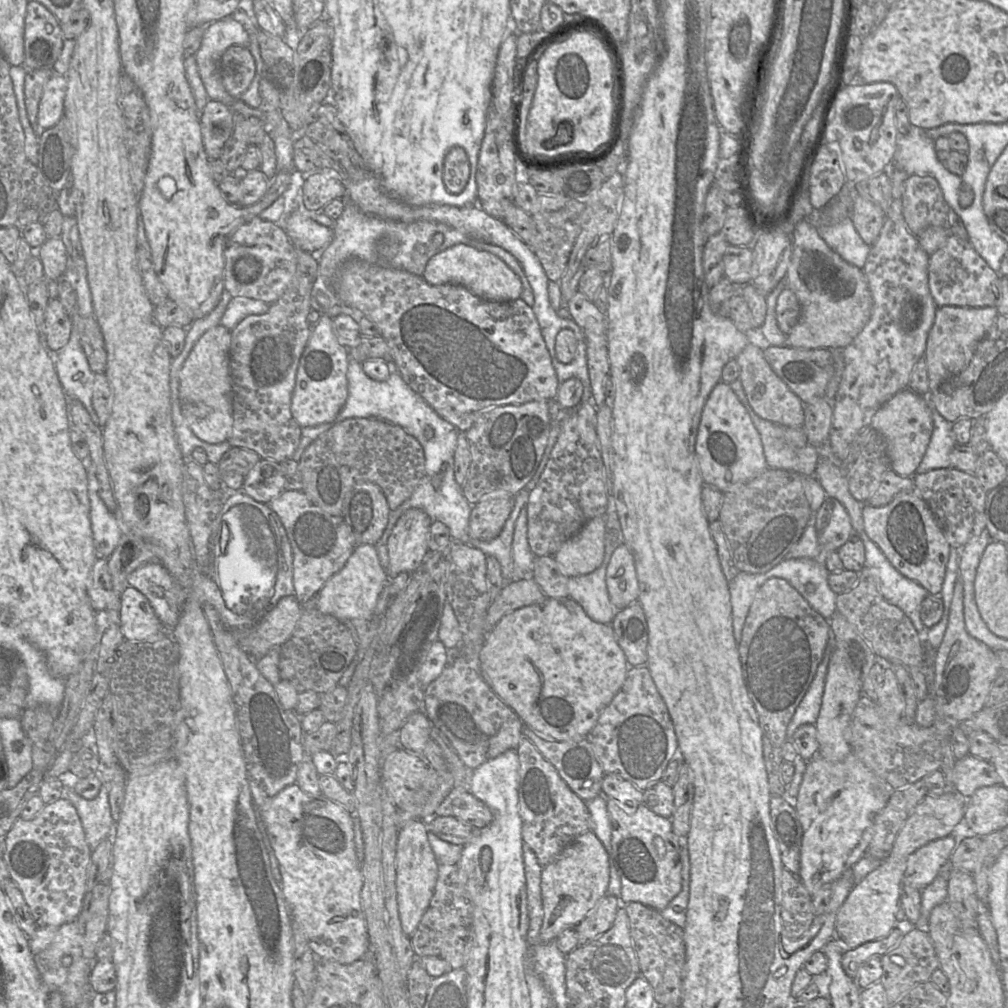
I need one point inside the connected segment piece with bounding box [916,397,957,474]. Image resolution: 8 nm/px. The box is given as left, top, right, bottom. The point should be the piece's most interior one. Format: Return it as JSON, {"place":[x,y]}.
{"place":[937,456]}

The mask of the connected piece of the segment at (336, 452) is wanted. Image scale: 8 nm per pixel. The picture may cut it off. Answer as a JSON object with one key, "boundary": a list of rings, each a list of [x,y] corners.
{"boundary":[[[349,418],[322,433],[298,461],[307,498],[332,516],[343,517],[347,493],[360,481],[378,485],[391,511],[413,494],[424,475],[424,450],[418,440],[400,426],[374,418]]]}

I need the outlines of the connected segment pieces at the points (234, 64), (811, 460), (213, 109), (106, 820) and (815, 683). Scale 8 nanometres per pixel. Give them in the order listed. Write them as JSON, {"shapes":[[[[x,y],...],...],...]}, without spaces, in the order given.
{"shapes":[[[[232,45],[223,53],[219,70],[225,90],[231,96],[240,98],[255,76],[255,58],[249,48]]],[[[740,379],[729,384],[740,402],[746,408],[756,429],[760,433],[766,462],[769,468],[784,469],[803,476],[813,476],[819,453],[815,447],[806,445],[796,448],[784,439],[784,427],[781,424],[765,422],[751,407]]],[[[209,100],[201,113],[201,134],[210,160],[219,159],[234,129],[234,112],[222,102]]],[[[102,782],[99,794],[93,799],[85,799],[63,784],[61,798],[70,800],[76,808],[92,851],[104,839],[112,837],[116,823],[111,816],[108,783]]],[[[830,632],[828,645],[820,662],[816,674],[800,704],[796,708],[786,730],[788,740],[792,740],[794,732],[804,724],[815,724],[822,705],[828,665],[835,647],[835,637]]]]}

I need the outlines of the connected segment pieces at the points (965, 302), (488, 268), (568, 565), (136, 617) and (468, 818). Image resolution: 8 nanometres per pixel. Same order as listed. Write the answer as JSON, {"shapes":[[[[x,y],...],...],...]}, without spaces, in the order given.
{"shapes":[[[[951,234],[946,243],[930,255],[928,265],[929,289],[938,307],[996,307],[1001,295],[1000,273],[994,271],[976,252],[969,240]]],[[[465,244],[453,245],[427,263],[423,278],[431,285],[460,284],[477,296],[496,302],[510,302],[521,298],[522,283],[519,277],[499,257]]],[[[606,515],[589,520],[580,531],[564,542],[554,558],[568,577],[589,574],[604,557]]],[[[130,585],[124,588],[121,595],[120,629],[127,641],[145,641],[166,631],[149,600]]],[[[454,788],[438,807],[436,815],[450,815],[476,828],[487,826],[494,817],[492,810],[468,789]]]]}

